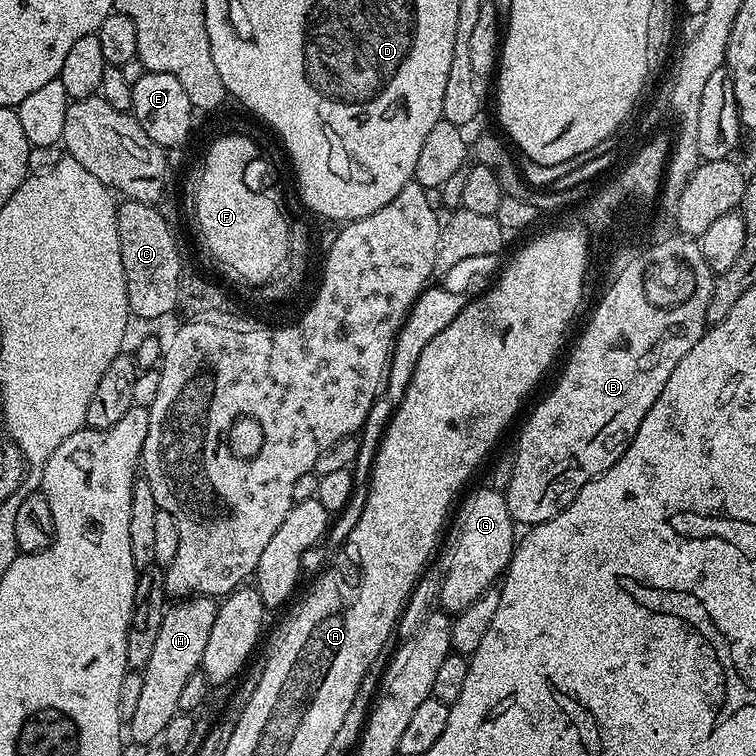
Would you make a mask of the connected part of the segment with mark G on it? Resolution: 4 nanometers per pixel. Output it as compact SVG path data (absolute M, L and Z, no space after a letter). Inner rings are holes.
M492 486L470 492L459 501L461 512L452 532L452 553L440 580L439 607L449 614L466 610L466 606L503 577L518 543L518 528L508 509L505 493Z

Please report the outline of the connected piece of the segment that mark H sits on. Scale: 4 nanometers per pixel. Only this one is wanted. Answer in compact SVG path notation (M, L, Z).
M193 596L181 599L167 609L165 617L162 618L162 626L159 627L158 638L155 639L154 651L142 671L142 694L139 695L138 706L134 716L126 720L126 732L127 735L129 732L132 742L148 746L159 741L167 730L167 724L180 712L179 698L182 688L202 665L202 654L206 654L206 641L210 639L210 630L214 627L217 607L217 601L213 597Z

